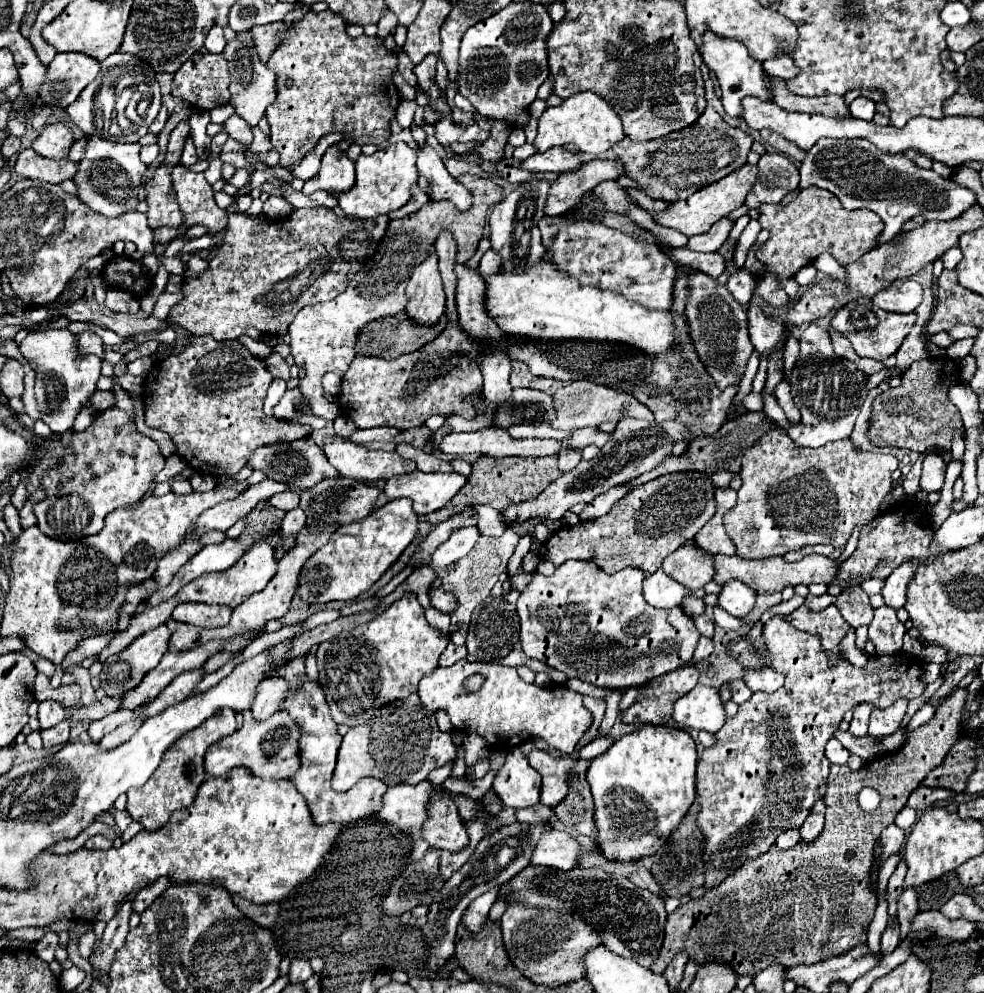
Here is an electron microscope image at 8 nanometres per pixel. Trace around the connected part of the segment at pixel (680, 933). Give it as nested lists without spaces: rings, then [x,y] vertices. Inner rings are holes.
[[[956,690],[950,698],[938,704],[934,718],[928,724],[912,730],[902,750],[868,762],[856,772],[850,770],[848,764],[832,766],[828,776],[828,790],[824,796],[824,802],[828,806],[826,824],[820,838],[810,844],[798,842],[790,850],[778,850],[776,846],[772,846],[764,856],[746,860],[746,864],[738,872],[728,876],[720,886],[708,890],[702,898],[678,906],[668,916],[664,944],[652,966],[654,974],[662,974],[670,964],[672,956],[682,950],[688,952],[692,960],[730,964],[736,970],[736,974],[754,976],[774,962],[784,964],[784,968],[796,964],[812,964],[820,962],[822,958],[840,956],[852,950],[854,946],[864,944],[878,902],[878,894],[870,884],[874,866],[874,846],[880,838],[880,832],[888,824],[892,824],[896,814],[906,806],[910,792],[918,784],[922,784],[930,770],[944,762],[946,754],[950,752],[950,746],[954,746],[954,742],[958,740],[958,720],[966,698],[966,690]],[[866,786],[878,790],[882,796],[882,802],[874,812],[864,812],[858,806],[858,792]]]

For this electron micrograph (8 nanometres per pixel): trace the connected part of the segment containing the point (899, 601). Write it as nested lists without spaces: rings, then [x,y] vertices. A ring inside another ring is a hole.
[[[908,560],[908,562],[900,564],[900,566],[886,578],[884,588],[882,588],[882,596],[884,596],[886,606],[890,606],[890,608],[894,608],[894,610],[898,610],[898,608],[904,606],[904,602],[906,602],[906,588],[908,588],[908,582],[912,580],[914,570],[916,570],[918,564],[920,564],[920,562]]]

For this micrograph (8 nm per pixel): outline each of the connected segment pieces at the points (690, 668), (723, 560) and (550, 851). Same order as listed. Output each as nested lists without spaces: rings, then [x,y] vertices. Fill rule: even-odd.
[[[694,662],[645,684],[644,692],[636,702],[622,712],[624,724],[668,724],[674,702],[698,684],[700,670]]]
[[[712,554],[714,560],[714,582],[716,584],[726,584],[730,580],[742,580],[746,586],[756,586],[758,594],[774,594],[774,592],[782,592],[784,586],[792,584],[832,584],[836,580],[836,570],[838,564],[834,564],[834,560],[820,556],[820,554],[810,554],[798,562],[786,562],[782,556],[770,556],[764,560],[746,560],[740,556],[724,556],[724,554]]]
[[[552,828],[540,836],[530,856],[530,864],[554,870],[572,870],[576,866],[576,858],[578,858],[578,842],[572,836]]]

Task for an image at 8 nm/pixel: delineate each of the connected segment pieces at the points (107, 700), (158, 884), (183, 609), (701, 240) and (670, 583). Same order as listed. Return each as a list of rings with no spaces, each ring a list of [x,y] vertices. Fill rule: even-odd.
[[[104,696],[100,702],[94,702],[90,706],[80,706],[80,708],[74,708],[74,714],[72,718],[74,720],[100,720],[104,716],[108,716],[110,712],[118,710],[120,708],[120,698],[110,698],[110,696]]]
[[[160,878],[160,880],[156,880],[152,886],[148,886],[146,890],[140,890],[140,892],[136,894],[134,902],[132,902],[132,910],[138,912],[138,914],[142,914],[168,886],[170,886],[170,880],[168,880],[168,878]]]
[[[184,602],[174,610],[174,620],[202,626],[202,628],[218,628],[230,622],[232,608],[220,604],[200,604],[200,602]]]
[[[726,216],[726,218],[718,220],[718,222],[710,228],[710,232],[706,232],[706,234],[702,234],[702,236],[694,236],[694,238],[692,238],[692,246],[690,246],[690,242],[688,242],[688,248],[690,248],[690,250],[696,250],[696,252],[716,252],[716,250],[720,250],[720,246],[722,246],[724,240],[728,238],[732,226],[734,226],[734,220],[730,220],[730,218]]]
[[[656,570],[644,580],[644,598],[654,608],[674,608],[680,606],[686,594],[694,594],[695,597],[703,598],[706,593],[700,590],[684,590],[682,584],[672,580],[662,570]]]

